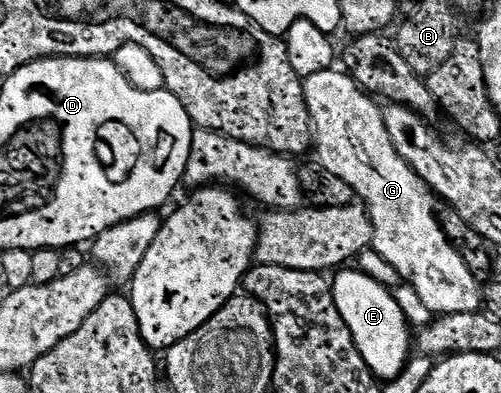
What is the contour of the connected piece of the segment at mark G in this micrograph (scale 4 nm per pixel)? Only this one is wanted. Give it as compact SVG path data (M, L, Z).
M344 70L311 74L304 77L303 83L311 136L314 141L317 139L316 159L327 166L327 170L332 170L336 176L343 178L343 182L351 186L354 197L367 209L373 224L372 251L379 253L399 272L402 281L414 288L427 309L434 314L446 316L478 311L483 304L482 285L477 285L478 277L467 268L467 263L463 262L455 246L440 228L433 189L422 182L419 174L415 174L413 167L399 154L399 150L395 150L395 142L391 142L391 134L387 134L378 101L361 85L356 84L353 77Z

